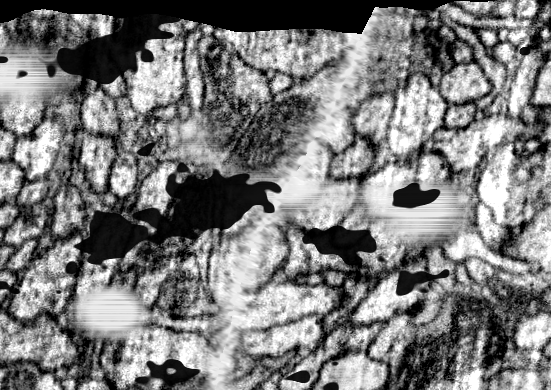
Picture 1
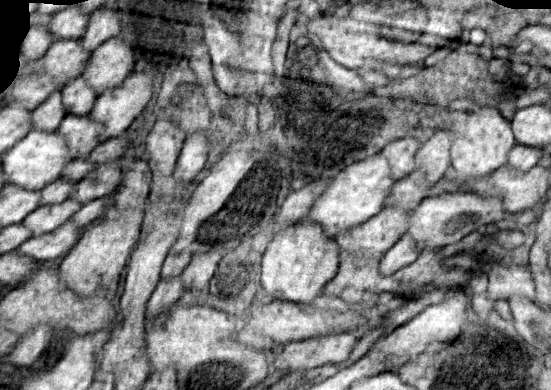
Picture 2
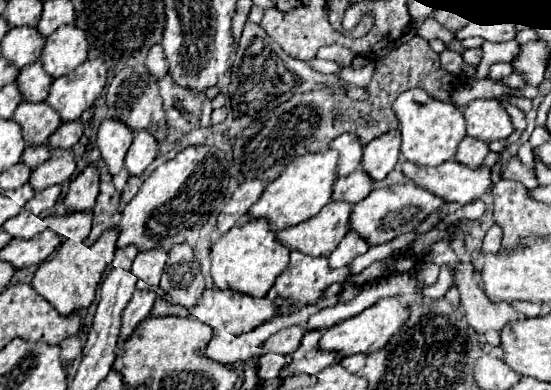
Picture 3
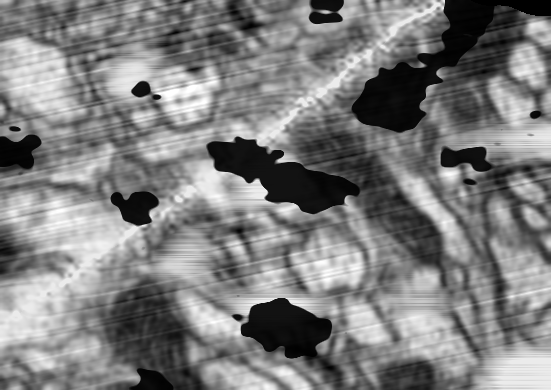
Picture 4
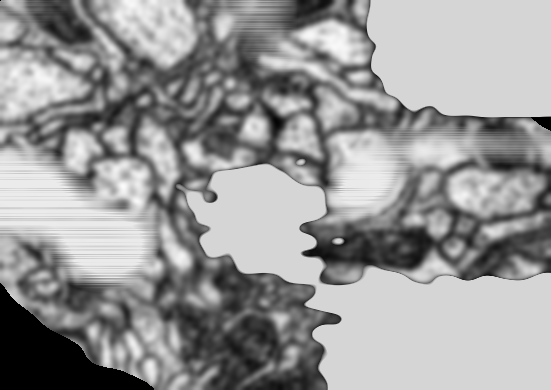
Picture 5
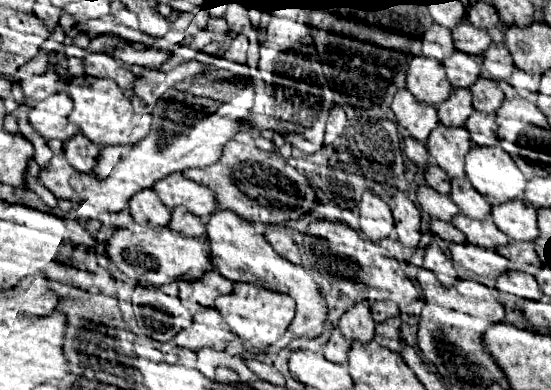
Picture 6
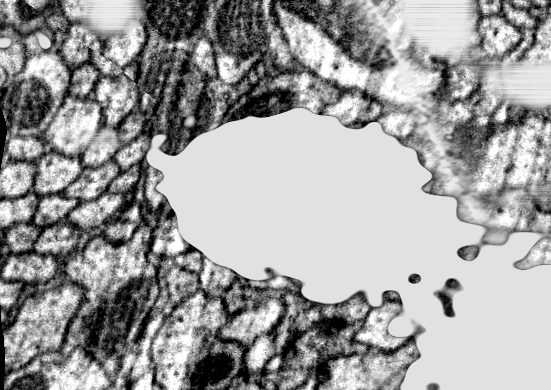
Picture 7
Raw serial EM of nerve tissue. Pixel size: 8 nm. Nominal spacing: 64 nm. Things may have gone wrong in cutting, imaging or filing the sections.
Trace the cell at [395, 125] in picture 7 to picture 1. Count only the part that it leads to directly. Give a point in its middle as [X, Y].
[373, 121]

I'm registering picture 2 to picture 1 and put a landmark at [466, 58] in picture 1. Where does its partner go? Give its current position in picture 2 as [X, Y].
[542, 99]

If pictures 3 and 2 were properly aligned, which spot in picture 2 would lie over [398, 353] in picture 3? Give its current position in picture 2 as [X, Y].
[448, 362]

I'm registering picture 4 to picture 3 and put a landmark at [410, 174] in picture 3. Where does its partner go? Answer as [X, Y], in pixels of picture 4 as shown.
[198, 140]

